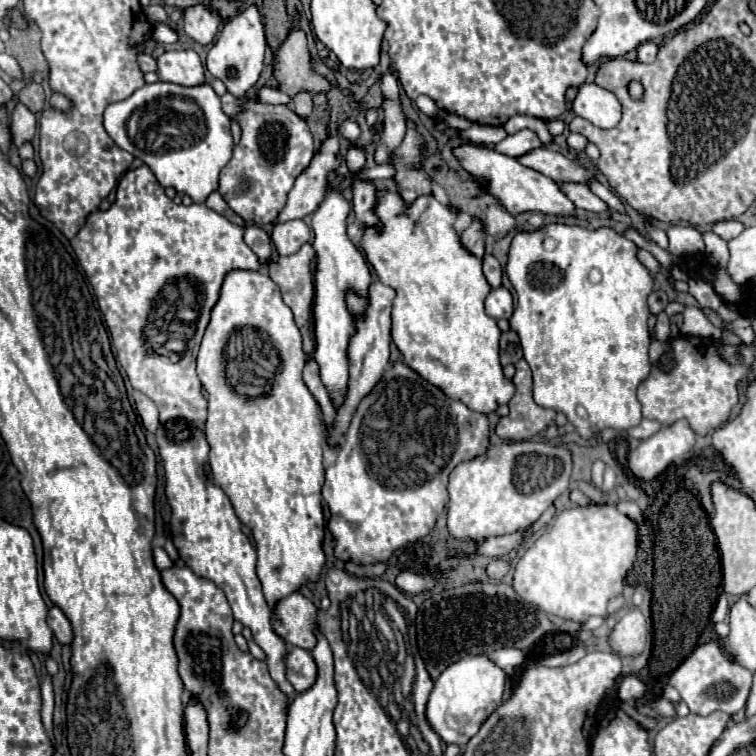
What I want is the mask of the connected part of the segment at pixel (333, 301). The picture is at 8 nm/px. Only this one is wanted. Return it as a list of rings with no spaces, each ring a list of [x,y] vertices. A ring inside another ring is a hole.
[[[327,190],[325,200],[313,212],[313,248],[317,256],[317,270],[315,270],[315,306],[313,306],[313,324],[315,324],[315,360],[321,368],[321,380],[331,392],[331,400],[335,406],[341,406],[345,398],[349,368],[347,368],[347,342],[353,330],[353,318],[347,314],[345,306],[345,292],[353,288],[359,294],[367,294],[367,286],[371,284],[371,272],[365,262],[365,256],[345,234],[345,220],[351,206],[349,202],[337,192]]]

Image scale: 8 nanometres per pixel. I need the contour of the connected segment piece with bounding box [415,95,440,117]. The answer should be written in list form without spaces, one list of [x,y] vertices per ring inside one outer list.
[[[425,95],[419,96],[415,102],[418,109],[430,117],[434,116],[440,110],[435,102]]]

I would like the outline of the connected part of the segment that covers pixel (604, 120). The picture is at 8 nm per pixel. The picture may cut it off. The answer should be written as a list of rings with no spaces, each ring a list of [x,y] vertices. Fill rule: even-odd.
[[[581,84],[573,100],[573,112],[599,128],[615,128],[621,120],[621,104],[613,92],[597,84]]]

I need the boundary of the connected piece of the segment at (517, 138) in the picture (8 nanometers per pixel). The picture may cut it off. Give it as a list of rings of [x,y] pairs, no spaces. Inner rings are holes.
[[[519,130],[519,132],[507,136],[505,140],[501,140],[499,144],[495,144],[495,150],[517,158],[519,154],[525,154],[525,152],[539,148],[539,146],[541,146],[541,140],[537,138],[537,134],[533,130]]]

